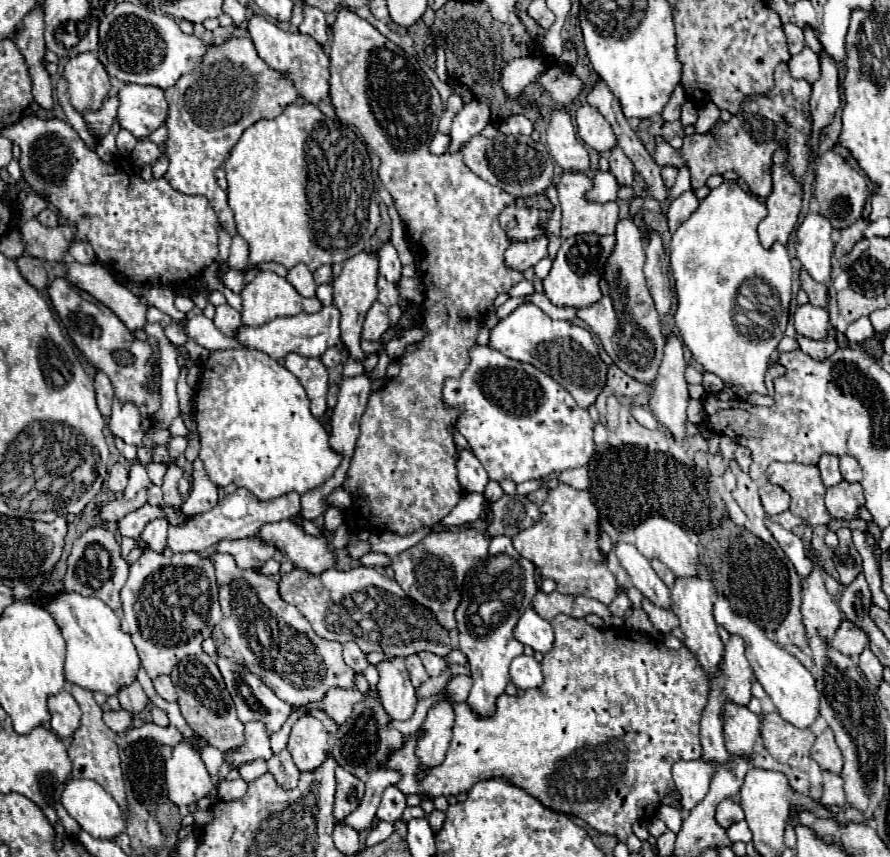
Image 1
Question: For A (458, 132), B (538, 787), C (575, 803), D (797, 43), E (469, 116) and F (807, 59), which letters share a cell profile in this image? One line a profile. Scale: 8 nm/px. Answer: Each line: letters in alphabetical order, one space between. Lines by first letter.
A E
B C
D
F

